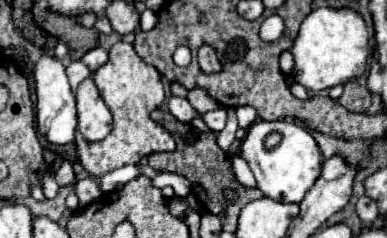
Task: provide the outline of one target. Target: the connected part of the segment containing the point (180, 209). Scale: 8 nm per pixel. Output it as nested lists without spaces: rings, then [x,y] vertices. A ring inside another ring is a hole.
[[[177,197],[177,199],[169,199],[167,205],[169,205],[169,213],[171,213],[173,217],[177,217],[177,219],[183,221],[185,211],[189,209],[189,203],[187,203],[183,197]]]

